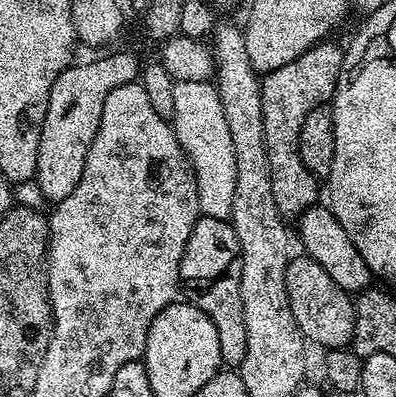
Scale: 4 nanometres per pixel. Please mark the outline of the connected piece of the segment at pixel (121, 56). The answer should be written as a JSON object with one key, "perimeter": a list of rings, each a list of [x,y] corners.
{"perimeter":[[[111,52],[108,56],[99,56],[96,60],[85,61],[84,64],[72,63],[71,67],[57,78],[57,82],[53,82],[53,90],[49,90],[47,113],[42,123],[34,179],[39,189],[43,191],[44,201],[58,202],[73,194],[77,182],[81,182],[81,170],[85,170],[85,158],[89,154],[89,146],[93,146],[93,138],[97,138],[97,126],[101,126],[101,110],[105,107],[105,98],[109,98],[109,94],[117,86],[132,83],[140,72],[141,60],[137,57],[130,56],[127,52]]]}

